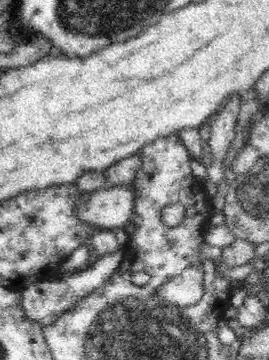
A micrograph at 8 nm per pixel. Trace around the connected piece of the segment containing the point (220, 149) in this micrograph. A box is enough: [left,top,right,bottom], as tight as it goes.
[207,94,241,184]

